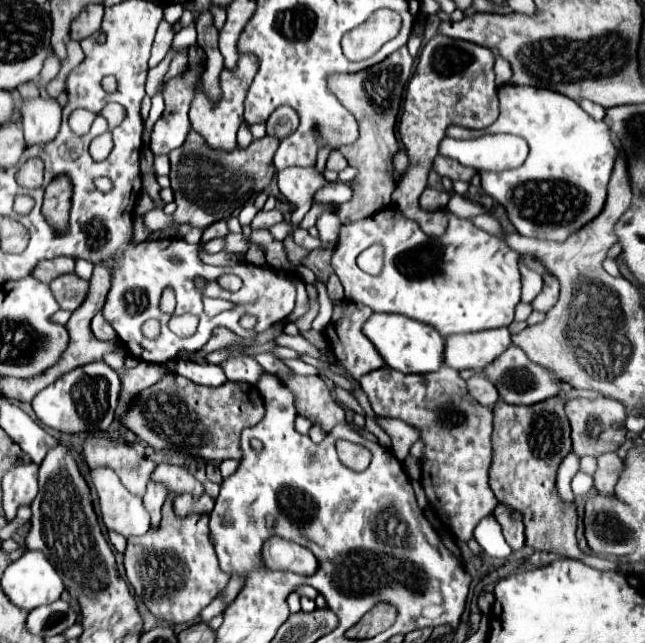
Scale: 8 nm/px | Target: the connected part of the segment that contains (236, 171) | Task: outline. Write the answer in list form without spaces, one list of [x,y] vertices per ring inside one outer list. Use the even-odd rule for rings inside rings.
[[[189,132],[183,146],[169,152],[171,160],[171,188],[175,192],[175,220],[179,224],[193,224],[197,228],[207,228],[221,218],[229,218],[233,210],[241,208],[253,194],[265,190],[275,174],[273,154],[279,146],[277,138],[265,136],[253,140],[249,148],[235,148],[233,152],[213,150],[201,142],[197,132]]]

